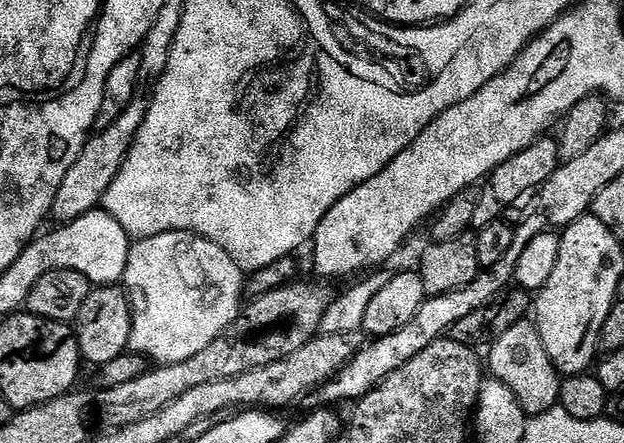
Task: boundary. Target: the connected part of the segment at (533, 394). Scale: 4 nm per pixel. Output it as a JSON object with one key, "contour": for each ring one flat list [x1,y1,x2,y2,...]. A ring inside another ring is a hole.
{"contour":[[523,319,517,321,512,327,508,327,508,331,504,331,504,335,500,335,489,346,490,365,488,361,488,369,492,372,493,380,504,383,504,387,508,387,508,391,512,391,512,395,516,395,516,399,520,403,520,407,525,411,527,418,539,417,540,414,546,413,550,409,558,405,558,396,560,395,560,387,563,378,560,376,558,369,552,363,552,359,548,359,548,351,544,351,544,343,540,339,540,331,533,320]]}

